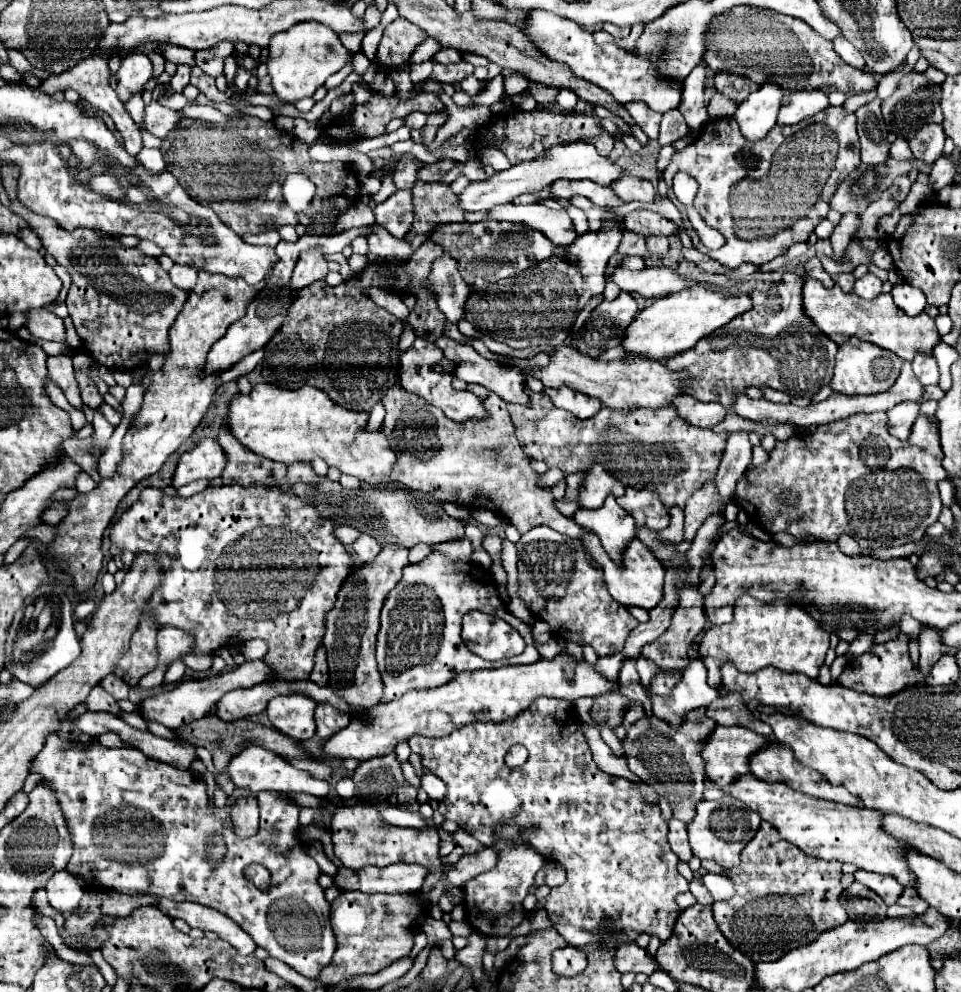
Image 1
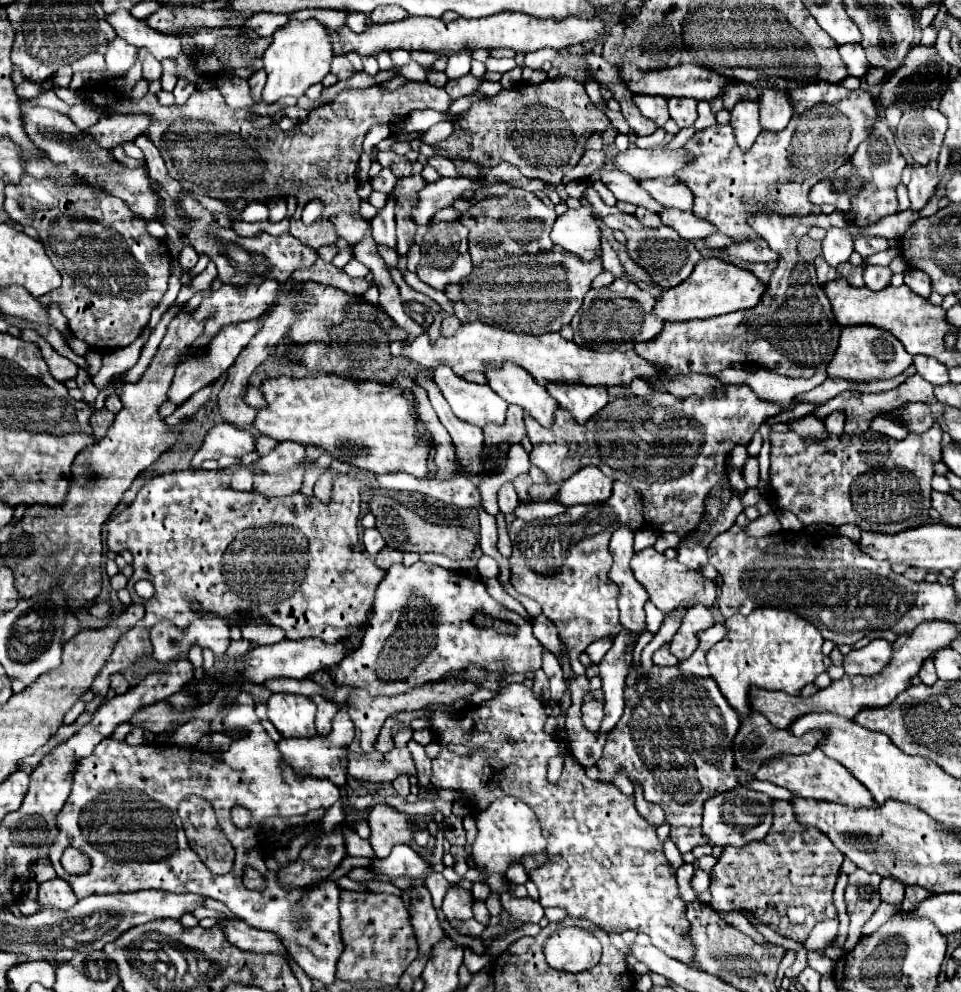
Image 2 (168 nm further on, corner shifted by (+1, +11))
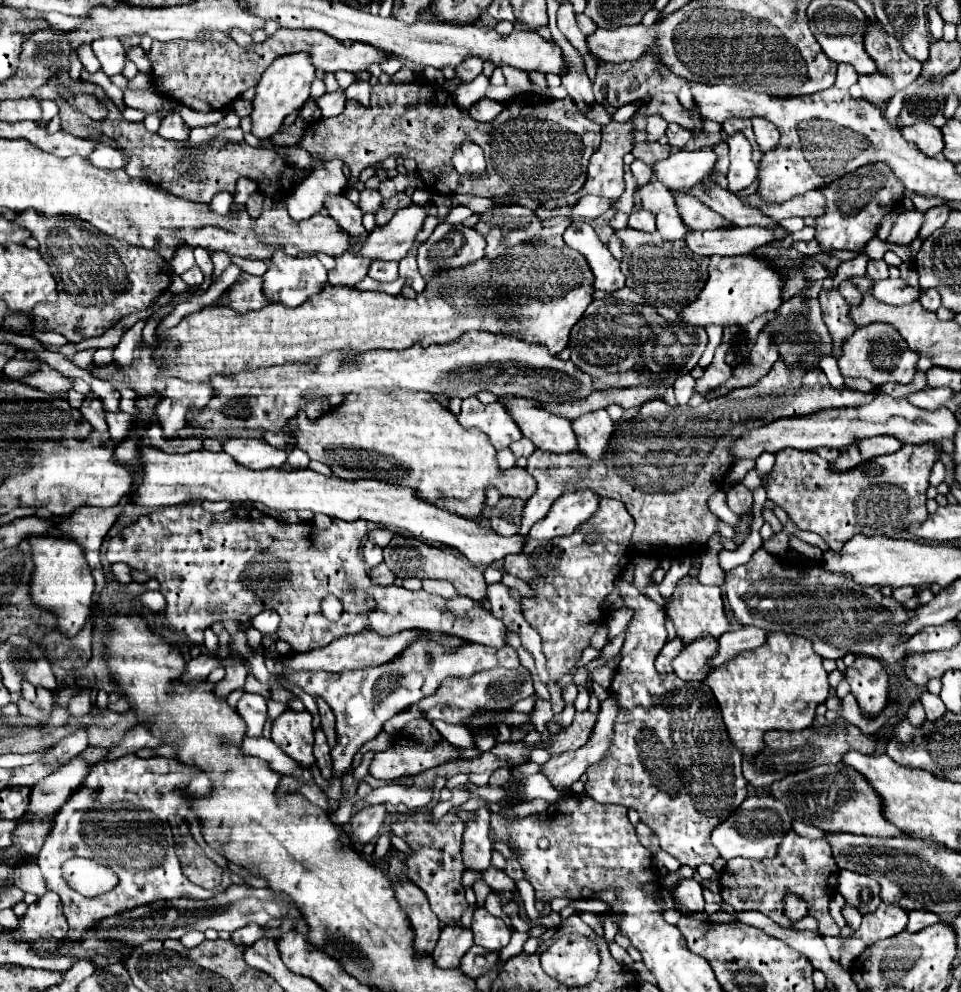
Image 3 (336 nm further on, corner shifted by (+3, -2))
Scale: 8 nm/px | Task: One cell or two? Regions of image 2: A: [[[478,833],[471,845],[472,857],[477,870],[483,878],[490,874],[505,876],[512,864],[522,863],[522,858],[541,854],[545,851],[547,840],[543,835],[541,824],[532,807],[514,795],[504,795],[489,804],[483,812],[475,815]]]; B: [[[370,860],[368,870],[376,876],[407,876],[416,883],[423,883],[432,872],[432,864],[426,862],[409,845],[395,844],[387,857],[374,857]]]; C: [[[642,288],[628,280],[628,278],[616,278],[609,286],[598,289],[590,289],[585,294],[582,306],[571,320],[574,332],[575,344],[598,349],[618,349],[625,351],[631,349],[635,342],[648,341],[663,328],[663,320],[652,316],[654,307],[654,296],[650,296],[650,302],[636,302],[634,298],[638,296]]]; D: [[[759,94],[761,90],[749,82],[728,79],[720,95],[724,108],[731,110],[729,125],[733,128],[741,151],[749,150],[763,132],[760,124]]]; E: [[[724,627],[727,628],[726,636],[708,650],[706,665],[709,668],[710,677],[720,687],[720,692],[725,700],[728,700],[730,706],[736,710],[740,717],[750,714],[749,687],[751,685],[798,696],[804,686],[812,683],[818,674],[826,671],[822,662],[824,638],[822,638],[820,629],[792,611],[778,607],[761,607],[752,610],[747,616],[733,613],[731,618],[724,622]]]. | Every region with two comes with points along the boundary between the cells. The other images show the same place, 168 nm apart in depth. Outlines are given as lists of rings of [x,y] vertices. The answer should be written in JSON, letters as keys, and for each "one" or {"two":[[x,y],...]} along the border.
{"A":"one","B":"one","C":"one","D":{"two":[[757,98],[740,99],[730,109]]},"E":"one"}

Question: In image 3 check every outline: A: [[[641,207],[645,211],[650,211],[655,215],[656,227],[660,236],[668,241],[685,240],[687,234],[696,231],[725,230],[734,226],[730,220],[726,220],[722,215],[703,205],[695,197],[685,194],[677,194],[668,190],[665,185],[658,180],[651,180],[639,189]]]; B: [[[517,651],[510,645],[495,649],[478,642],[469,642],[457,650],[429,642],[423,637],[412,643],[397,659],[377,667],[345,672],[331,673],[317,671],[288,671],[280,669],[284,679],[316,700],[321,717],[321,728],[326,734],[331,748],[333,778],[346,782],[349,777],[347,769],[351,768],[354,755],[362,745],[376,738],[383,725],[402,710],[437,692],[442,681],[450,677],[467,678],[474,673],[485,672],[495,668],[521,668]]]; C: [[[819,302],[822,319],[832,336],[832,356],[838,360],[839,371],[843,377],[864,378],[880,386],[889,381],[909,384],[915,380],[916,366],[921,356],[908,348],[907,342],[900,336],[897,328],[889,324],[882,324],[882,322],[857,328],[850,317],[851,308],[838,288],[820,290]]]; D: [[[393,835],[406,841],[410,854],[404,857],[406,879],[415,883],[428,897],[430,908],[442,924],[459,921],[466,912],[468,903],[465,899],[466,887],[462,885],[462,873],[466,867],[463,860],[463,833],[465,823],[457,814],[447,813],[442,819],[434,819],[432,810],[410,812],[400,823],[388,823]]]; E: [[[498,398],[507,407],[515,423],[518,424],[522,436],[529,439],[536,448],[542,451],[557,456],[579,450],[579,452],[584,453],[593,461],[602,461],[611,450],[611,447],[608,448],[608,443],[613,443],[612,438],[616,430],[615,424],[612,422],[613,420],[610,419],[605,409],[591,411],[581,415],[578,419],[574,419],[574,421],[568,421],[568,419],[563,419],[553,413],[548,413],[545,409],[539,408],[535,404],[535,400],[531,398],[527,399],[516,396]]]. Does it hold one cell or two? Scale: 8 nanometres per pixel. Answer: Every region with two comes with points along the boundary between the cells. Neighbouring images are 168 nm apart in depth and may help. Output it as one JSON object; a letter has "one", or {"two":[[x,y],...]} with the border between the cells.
{"A":{"two":[[674,192],[672,196],[681,218],[693,229]]},"B":{"two":[[315,698],[320,697],[334,715],[336,740],[331,748]]},"C":{"two":[[856,327],[843,341],[840,356],[837,359]]},"D":"one","E":{"two":[[571,421],[571,429],[579,449]]}}

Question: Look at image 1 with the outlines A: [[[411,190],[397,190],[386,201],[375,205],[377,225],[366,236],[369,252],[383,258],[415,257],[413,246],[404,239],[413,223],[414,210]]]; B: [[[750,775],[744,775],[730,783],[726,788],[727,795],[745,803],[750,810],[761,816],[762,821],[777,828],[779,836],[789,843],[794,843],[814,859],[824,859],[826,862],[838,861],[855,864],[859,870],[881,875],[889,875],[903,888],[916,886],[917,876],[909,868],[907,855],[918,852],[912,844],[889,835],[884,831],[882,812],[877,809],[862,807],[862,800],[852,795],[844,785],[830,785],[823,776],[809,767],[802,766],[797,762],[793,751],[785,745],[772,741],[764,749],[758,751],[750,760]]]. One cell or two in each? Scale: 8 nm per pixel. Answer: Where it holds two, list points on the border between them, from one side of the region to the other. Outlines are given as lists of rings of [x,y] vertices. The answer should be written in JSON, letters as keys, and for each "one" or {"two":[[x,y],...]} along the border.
{"A":{"two":[[377,225],[382,226],[394,237],[403,238]]},"B":{"two":[[751,774],[765,781],[786,782],[795,790],[799,790],[811,797],[861,806]]}}

